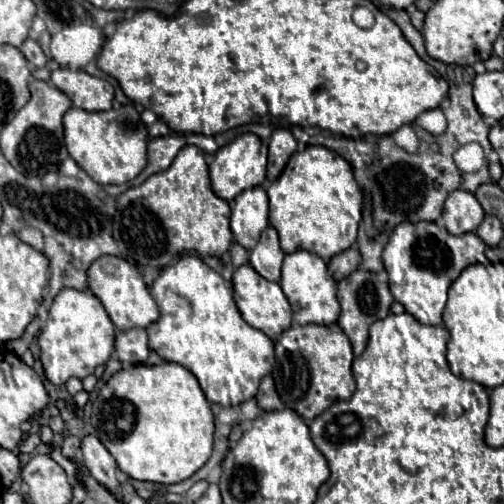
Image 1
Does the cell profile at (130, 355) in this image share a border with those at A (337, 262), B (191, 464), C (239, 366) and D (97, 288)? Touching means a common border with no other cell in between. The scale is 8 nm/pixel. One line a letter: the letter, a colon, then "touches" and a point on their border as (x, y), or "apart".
A: apart
B: touches (134, 364)
C: touches (147, 339)
D: touches (131, 328)

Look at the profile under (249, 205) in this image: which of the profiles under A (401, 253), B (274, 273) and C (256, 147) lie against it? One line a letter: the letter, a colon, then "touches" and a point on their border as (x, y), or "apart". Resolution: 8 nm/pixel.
A: apart
B: touches (259, 238)
C: touches (246, 189)

